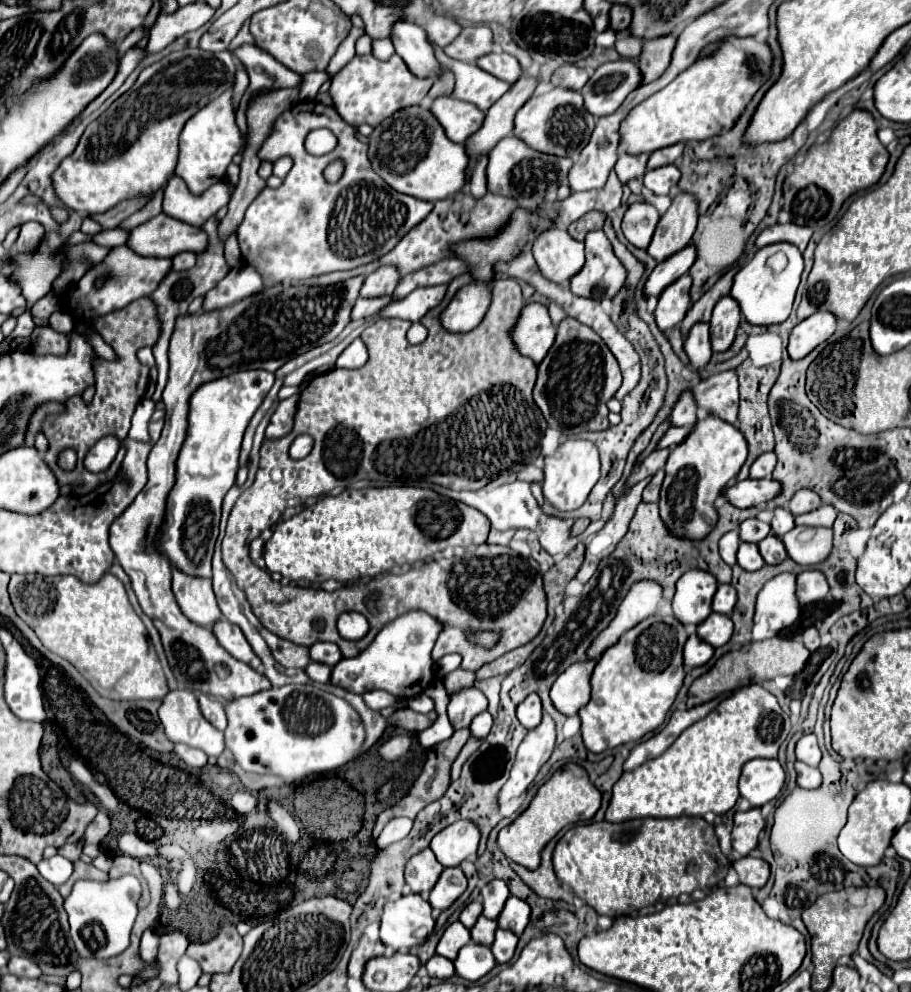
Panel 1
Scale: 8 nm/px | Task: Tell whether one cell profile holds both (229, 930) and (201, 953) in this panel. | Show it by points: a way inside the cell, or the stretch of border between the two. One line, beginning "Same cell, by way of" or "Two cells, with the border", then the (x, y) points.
Same cell, by way of (204, 950)

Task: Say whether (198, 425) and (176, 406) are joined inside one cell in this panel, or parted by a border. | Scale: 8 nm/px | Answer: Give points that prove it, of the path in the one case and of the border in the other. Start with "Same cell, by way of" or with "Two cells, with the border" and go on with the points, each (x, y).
Two cells, with the border (174, 474), (174, 459), (177, 459), (178, 451), (181, 450), (182, 443), (185, 441), (190, 395), (201, 384), (225, 376)

